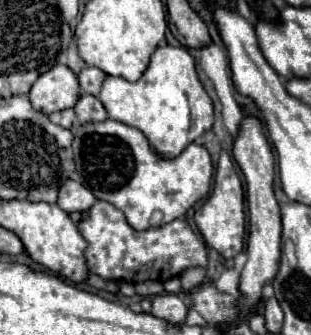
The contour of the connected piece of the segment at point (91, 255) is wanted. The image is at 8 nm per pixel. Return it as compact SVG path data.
M95 202L89 210L89 216L77 224L77 230L87 242L85 262L89 272L101 276L103 280L117 282L145 282L157 280L165 282L173 276L179 276L183 270L193 266L207 266L207 248L205 242L191 230L185 218L173 220L159 228L133 230L123 212L109 202Z

